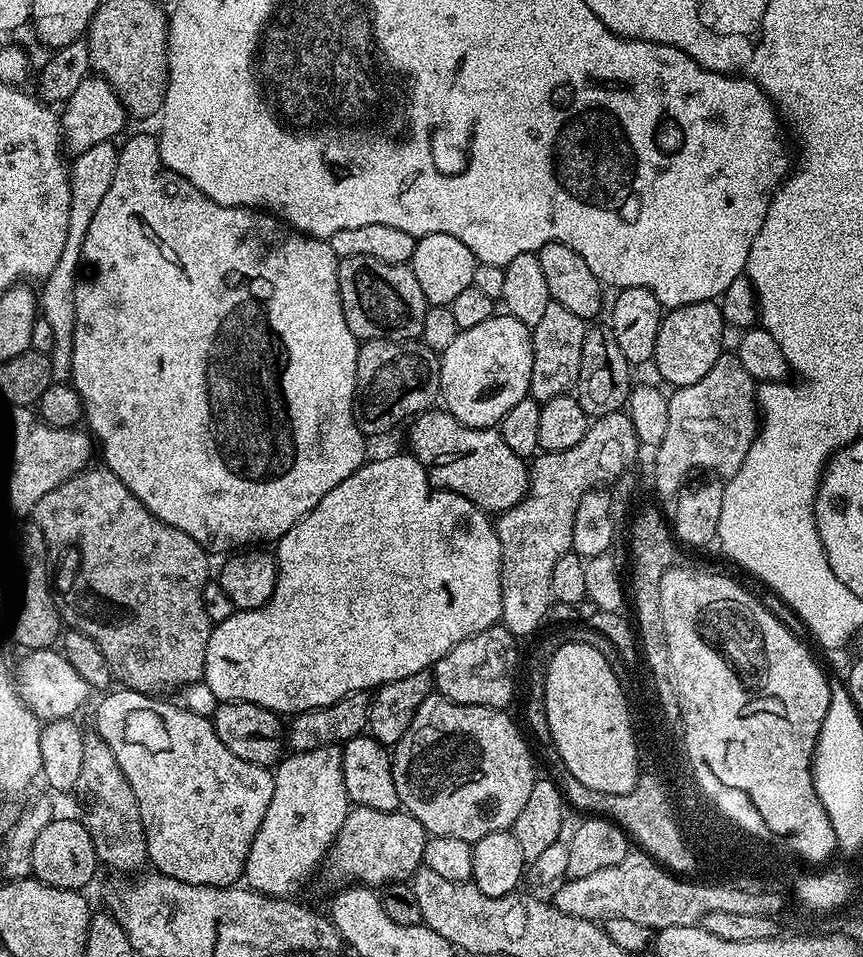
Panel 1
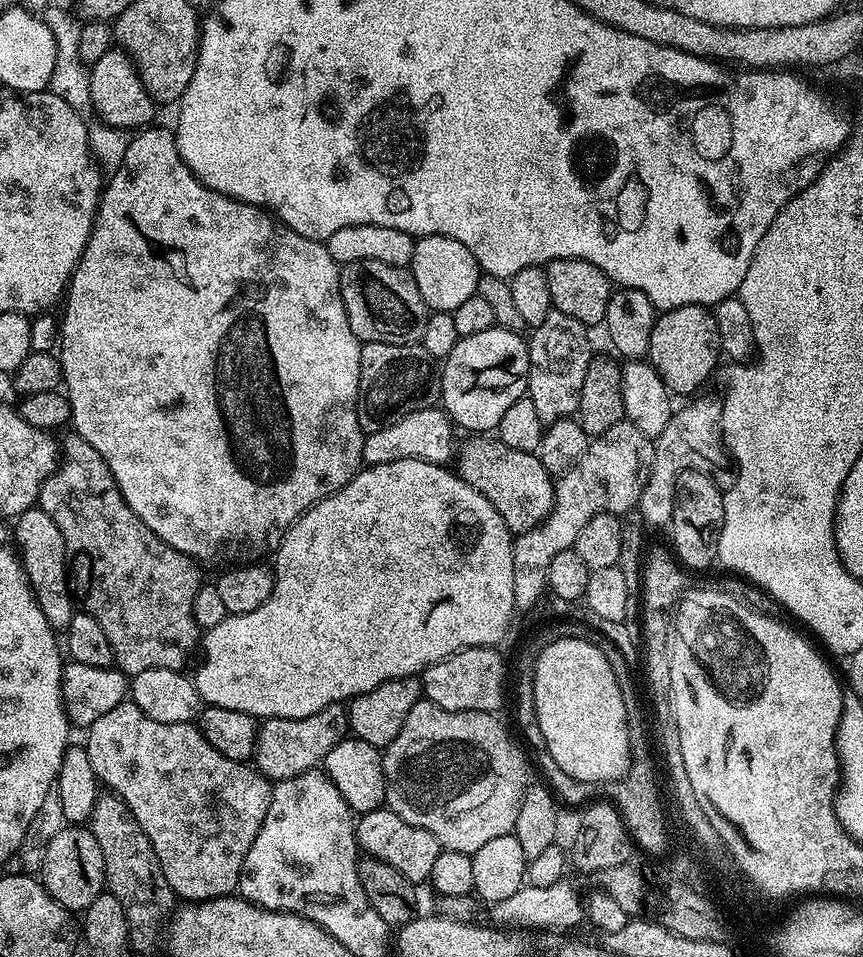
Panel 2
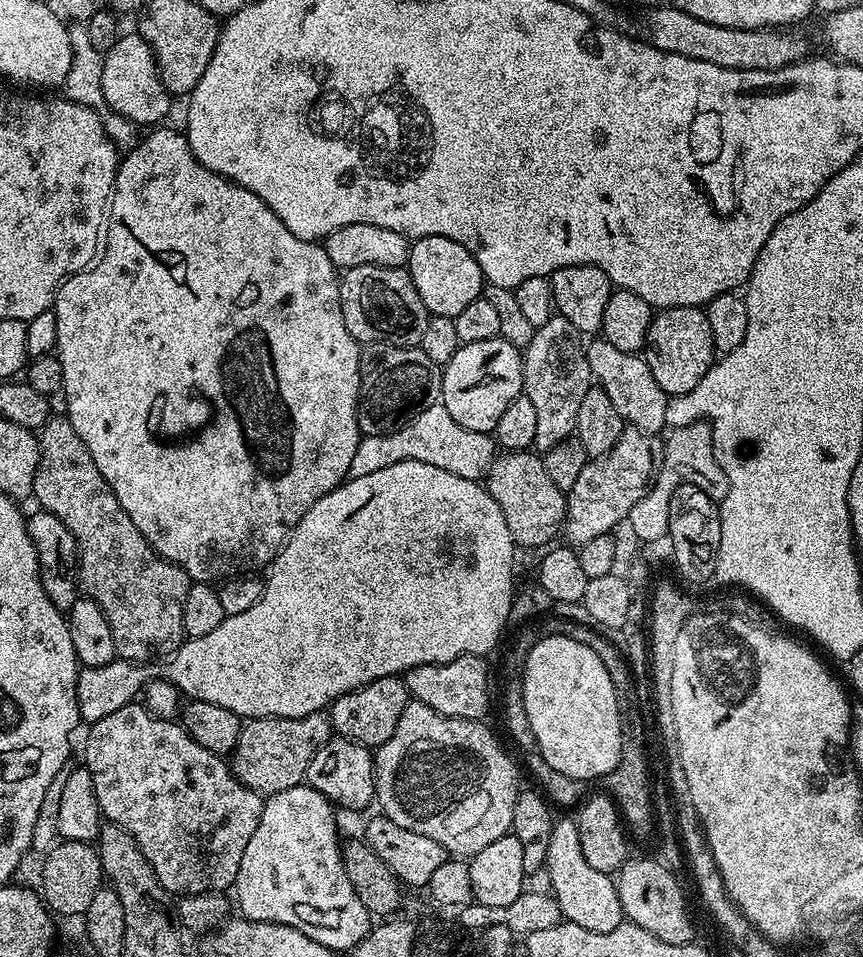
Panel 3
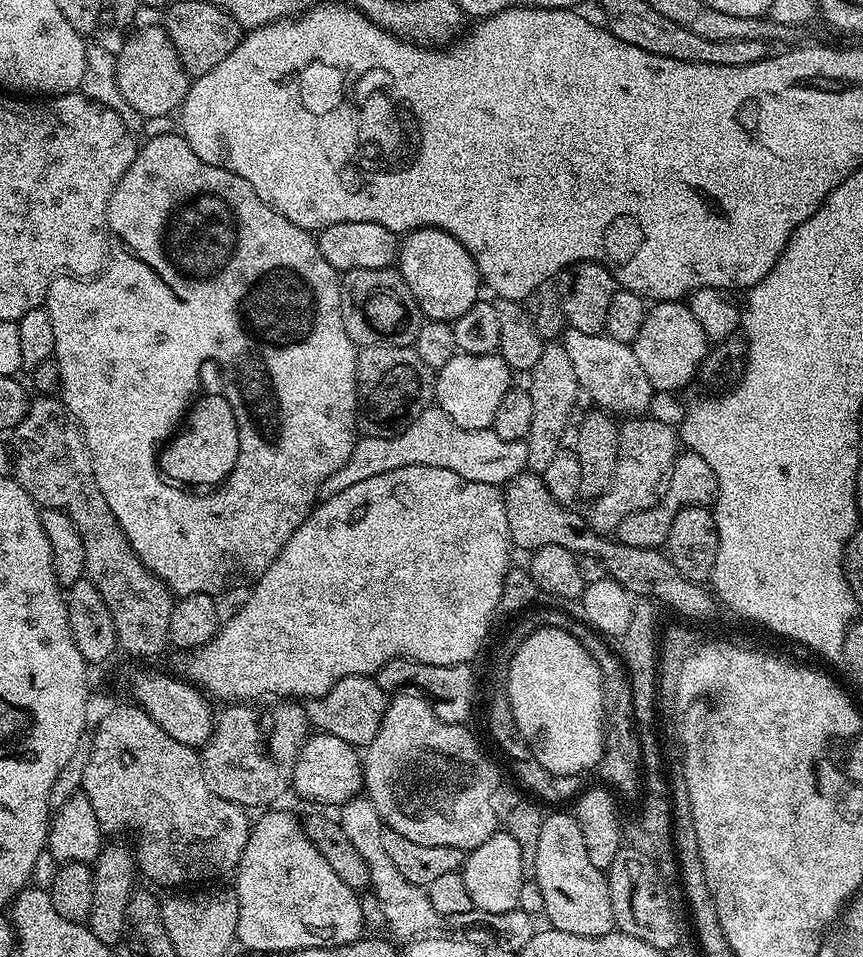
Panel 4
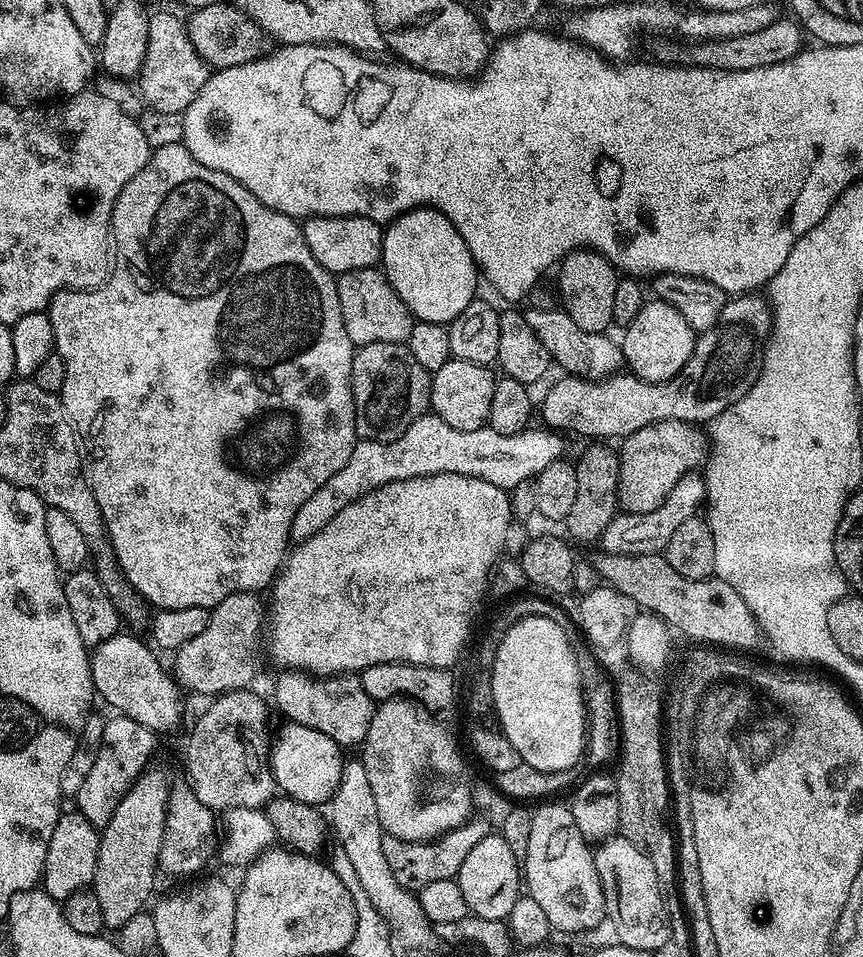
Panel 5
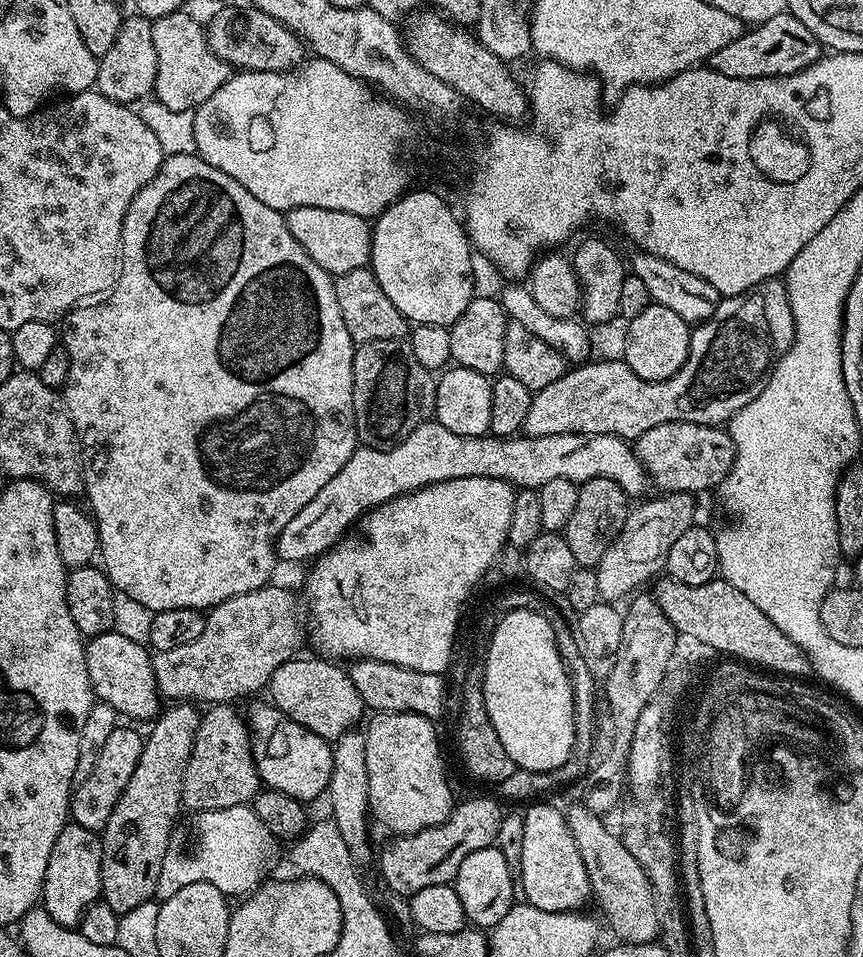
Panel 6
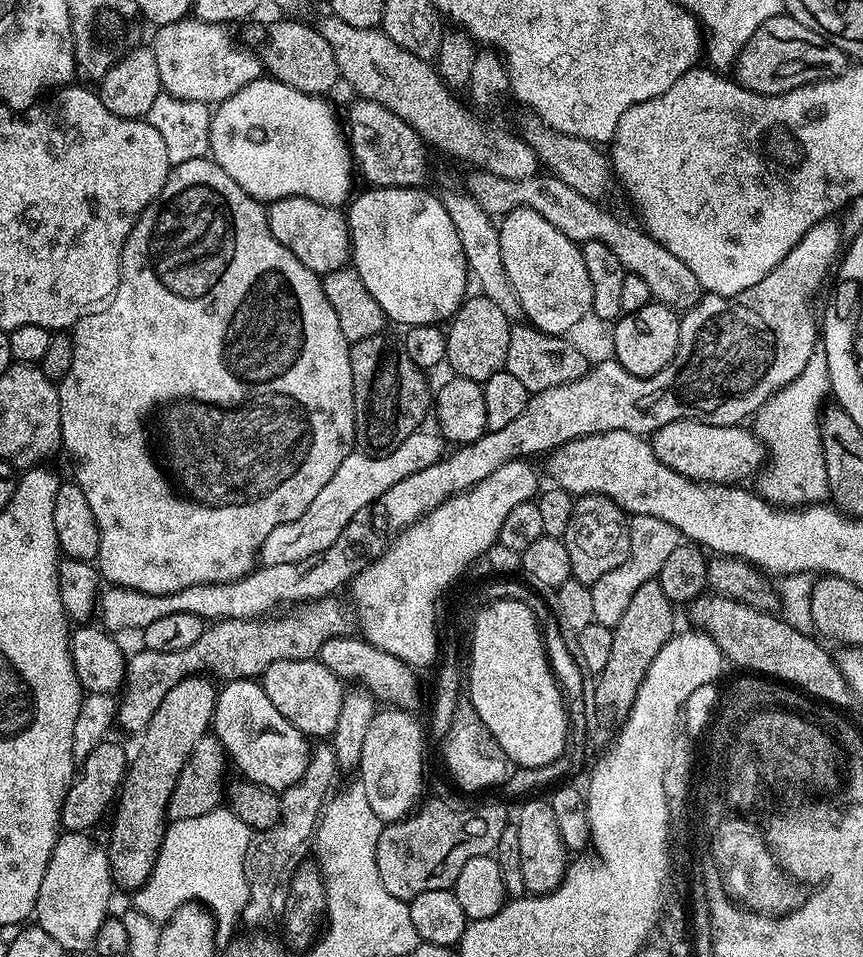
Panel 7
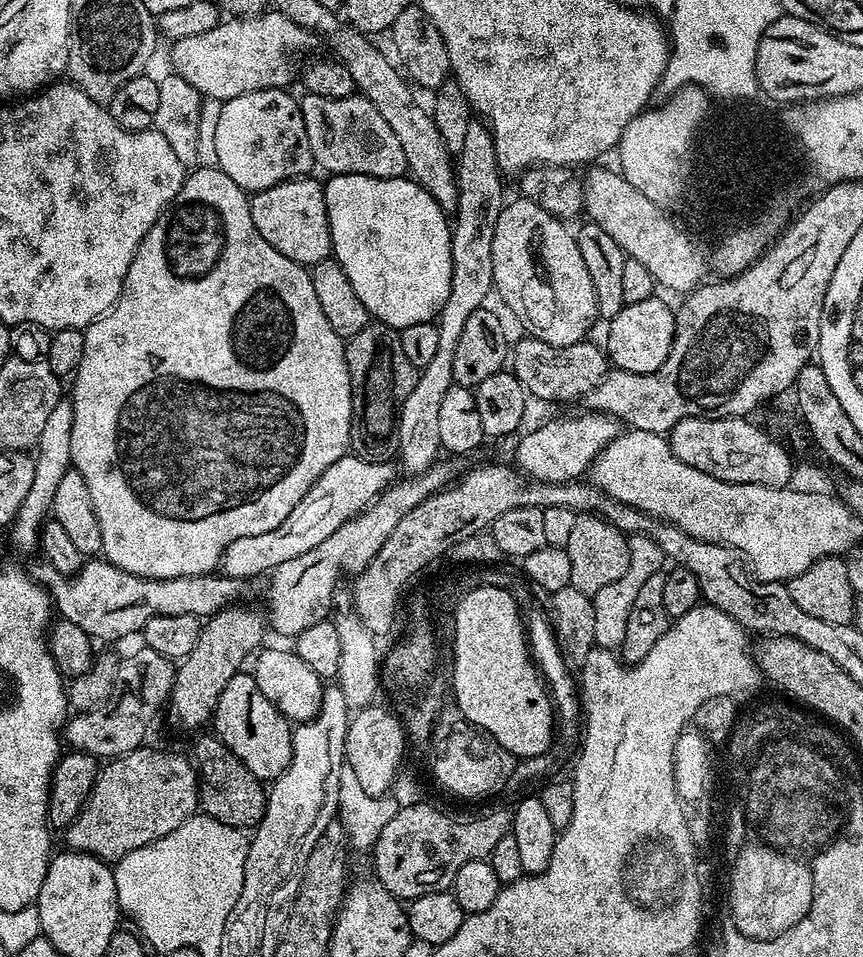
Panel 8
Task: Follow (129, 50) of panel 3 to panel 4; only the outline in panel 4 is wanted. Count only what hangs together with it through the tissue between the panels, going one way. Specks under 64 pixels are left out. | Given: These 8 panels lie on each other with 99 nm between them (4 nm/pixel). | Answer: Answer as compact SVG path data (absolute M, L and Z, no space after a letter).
M159 24L140 28L115 53L118 90L138 114L145 118L171 117L183 105L190 87L190 77L180 65L174 42Z

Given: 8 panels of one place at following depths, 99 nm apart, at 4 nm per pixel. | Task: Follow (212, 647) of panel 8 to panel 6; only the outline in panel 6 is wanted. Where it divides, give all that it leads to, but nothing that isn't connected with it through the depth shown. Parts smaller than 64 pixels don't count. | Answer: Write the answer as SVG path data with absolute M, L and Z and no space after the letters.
M172 702L161 711L143 737L142 754L126 790L118 798L102 833L103 903L118 914L133 910L156 896L162 862L173 843L172 827L182 813L182 782L202 712L192 702Z

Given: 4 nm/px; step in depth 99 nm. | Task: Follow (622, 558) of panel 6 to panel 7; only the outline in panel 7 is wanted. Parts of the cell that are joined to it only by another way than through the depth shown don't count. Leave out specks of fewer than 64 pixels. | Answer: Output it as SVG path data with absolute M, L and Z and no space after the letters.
M632 516L628 521L628 533L630 554L626 562L622 562L622 566L618 566L616 570L610 570L610 574L602 574L602 578L598 578L598 582L590 586L594 598L594 621L609 630L622 622L622 614L626 614L626 606L630 606L634 590L638 590L642 582L657 579L667 556L673 552L674 546L682 542L680 532L670 526L670 522L654 516Z

